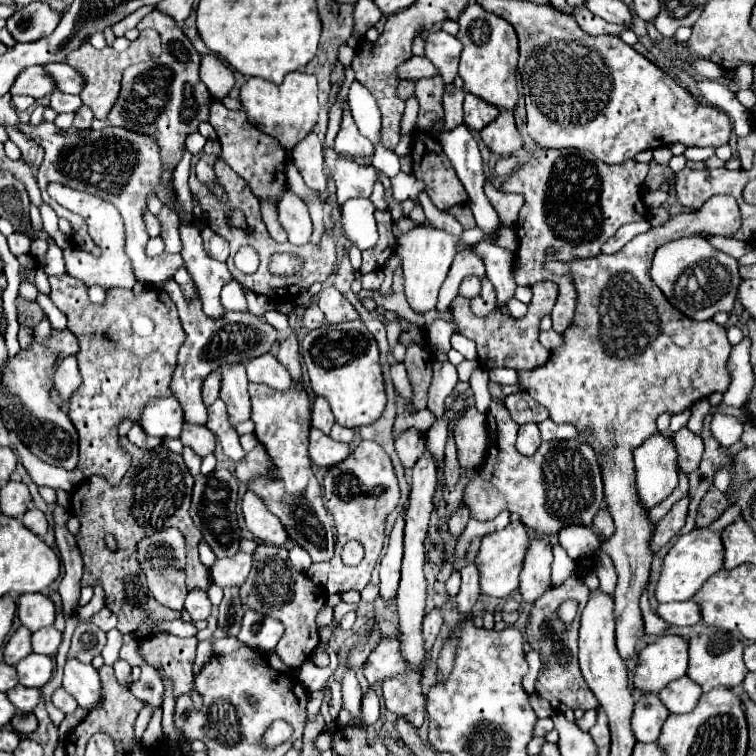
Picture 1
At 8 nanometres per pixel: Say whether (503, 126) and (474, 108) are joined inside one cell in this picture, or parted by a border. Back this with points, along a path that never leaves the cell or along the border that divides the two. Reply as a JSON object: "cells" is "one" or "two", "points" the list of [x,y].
{"cells":"two","points":[[477,135],[487,124],[497,119],[500,111]]}

